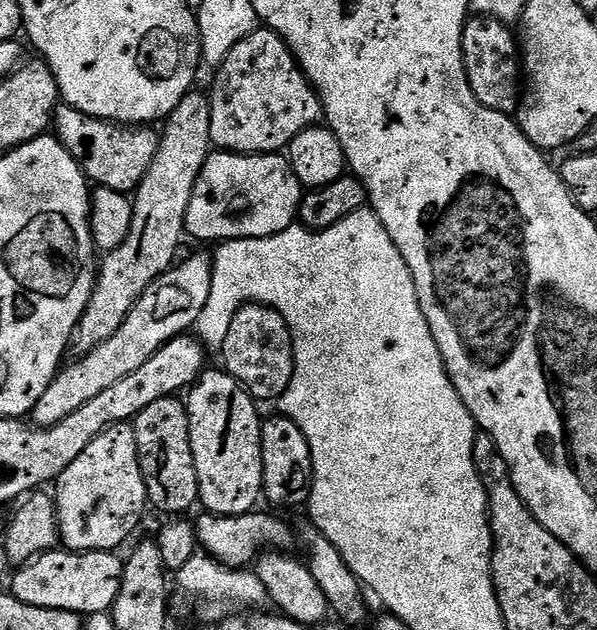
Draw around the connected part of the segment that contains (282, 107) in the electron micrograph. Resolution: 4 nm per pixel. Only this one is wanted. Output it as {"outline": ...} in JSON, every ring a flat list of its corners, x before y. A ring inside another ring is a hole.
{"outline":[[258,29,245,37,230,51,216,68,213,91,209,95,211,105,211,141,219,151,234,151,236,155,271,155,281,153,301,131,318,126,322,122,321,99,305,72,297,63,291,49,275,32]]}

